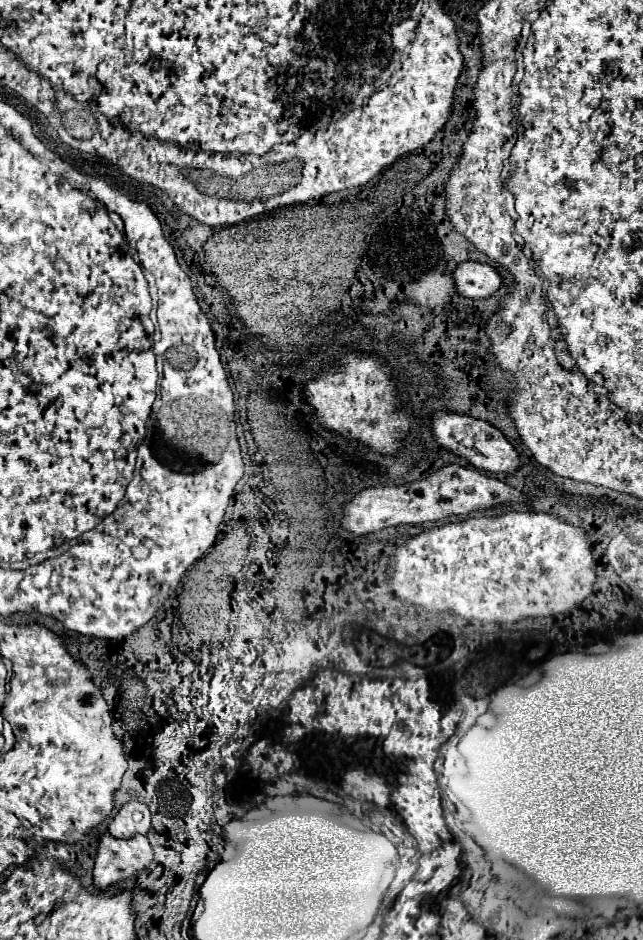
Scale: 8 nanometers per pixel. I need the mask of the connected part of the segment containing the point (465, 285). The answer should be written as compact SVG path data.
M480 262L458 264L452 278L456 292L464 298L488 298L502 284L498 272L492 266Z

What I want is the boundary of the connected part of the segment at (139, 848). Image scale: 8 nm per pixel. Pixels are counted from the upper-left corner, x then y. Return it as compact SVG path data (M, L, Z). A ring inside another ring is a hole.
M102 834L98 836L94 884L98 888L112 886L146 868L150 860L152 848L146 836L134 834L134 838L114 838L112 834Z

